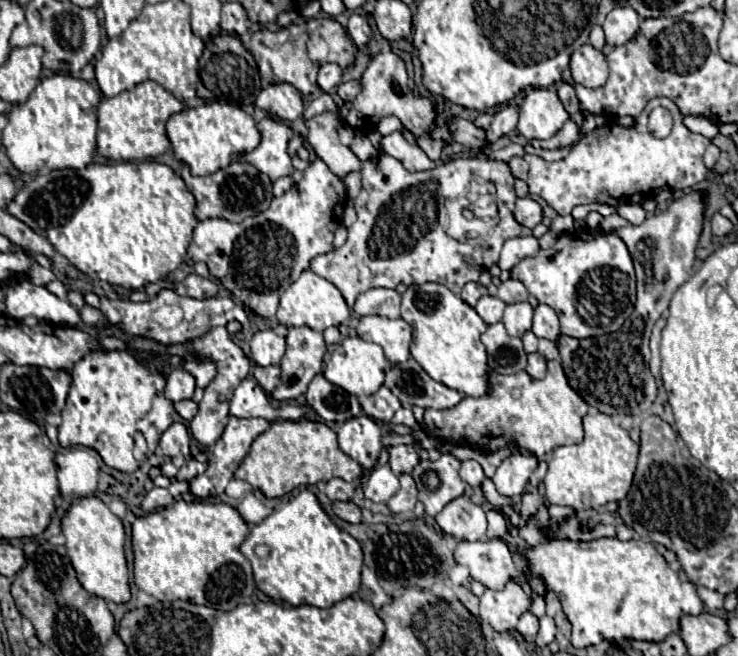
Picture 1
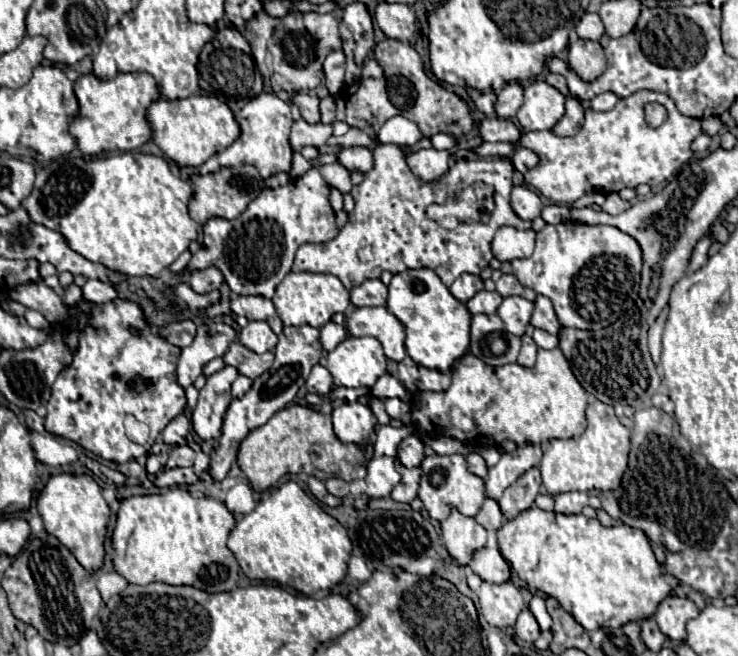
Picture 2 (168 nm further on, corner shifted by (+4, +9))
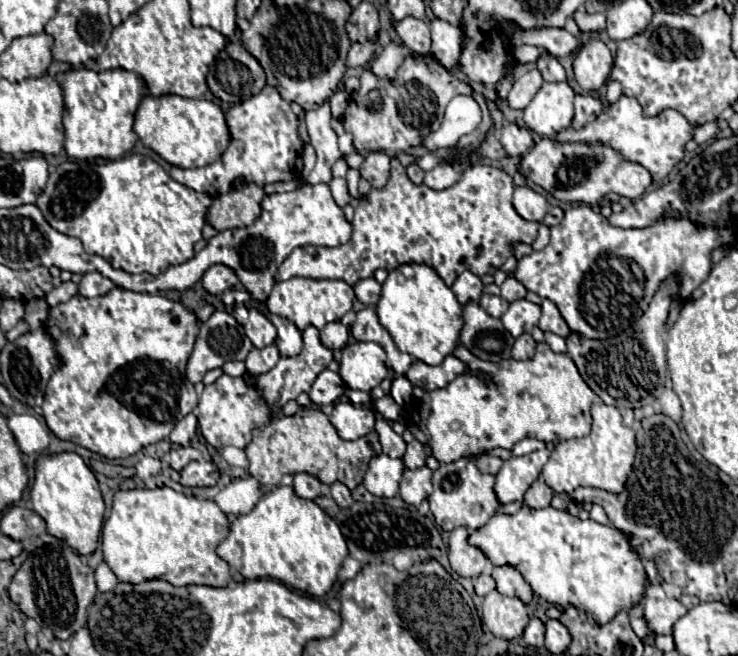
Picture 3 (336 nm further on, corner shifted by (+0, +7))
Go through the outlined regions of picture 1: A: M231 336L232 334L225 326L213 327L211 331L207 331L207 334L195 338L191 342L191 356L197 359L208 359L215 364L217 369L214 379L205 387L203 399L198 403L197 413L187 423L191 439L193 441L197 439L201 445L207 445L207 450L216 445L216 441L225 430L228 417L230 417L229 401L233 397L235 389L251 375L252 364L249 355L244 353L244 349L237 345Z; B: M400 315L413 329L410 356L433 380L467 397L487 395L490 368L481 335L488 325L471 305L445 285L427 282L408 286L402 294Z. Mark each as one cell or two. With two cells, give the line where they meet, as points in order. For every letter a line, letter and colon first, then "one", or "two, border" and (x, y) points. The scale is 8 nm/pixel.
A: one
B: one

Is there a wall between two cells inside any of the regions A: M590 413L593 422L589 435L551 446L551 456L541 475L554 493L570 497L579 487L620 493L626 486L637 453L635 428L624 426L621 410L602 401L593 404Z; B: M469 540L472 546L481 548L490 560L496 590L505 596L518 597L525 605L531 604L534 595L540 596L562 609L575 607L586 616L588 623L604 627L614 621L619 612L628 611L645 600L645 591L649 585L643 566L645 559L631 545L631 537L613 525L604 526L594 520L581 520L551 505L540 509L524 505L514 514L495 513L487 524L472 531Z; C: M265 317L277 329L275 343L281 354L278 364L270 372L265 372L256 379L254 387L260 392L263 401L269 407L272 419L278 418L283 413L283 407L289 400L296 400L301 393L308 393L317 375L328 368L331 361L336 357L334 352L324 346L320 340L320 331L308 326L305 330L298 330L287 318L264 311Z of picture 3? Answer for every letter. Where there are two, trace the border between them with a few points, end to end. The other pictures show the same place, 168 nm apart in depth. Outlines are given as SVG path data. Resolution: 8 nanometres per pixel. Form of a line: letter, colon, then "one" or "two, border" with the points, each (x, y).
A: one
B: two, border (491, 566), (509, 563), (522, 575), (534, 594)
C: two, border (302, 330), (302, 345), (298, 352), (294, 355), (281, 357)

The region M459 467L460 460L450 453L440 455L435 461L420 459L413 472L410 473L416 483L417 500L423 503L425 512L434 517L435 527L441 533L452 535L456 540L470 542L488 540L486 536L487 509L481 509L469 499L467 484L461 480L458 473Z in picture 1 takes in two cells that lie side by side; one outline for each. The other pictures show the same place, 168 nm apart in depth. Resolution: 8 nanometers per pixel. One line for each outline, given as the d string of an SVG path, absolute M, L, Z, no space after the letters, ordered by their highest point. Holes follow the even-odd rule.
M447 453L440 455L435 461L420 459L413 472L410 473L416 483L417 500L423 503L424 510L429 516L438 515L449 501L468 493L467 484L461 480L461 476L458 473L459 467L460 460Z
M469 493L455 497L434 516L435 527L456 540L485 541L488 521L487 509L481 509L469 499Z

